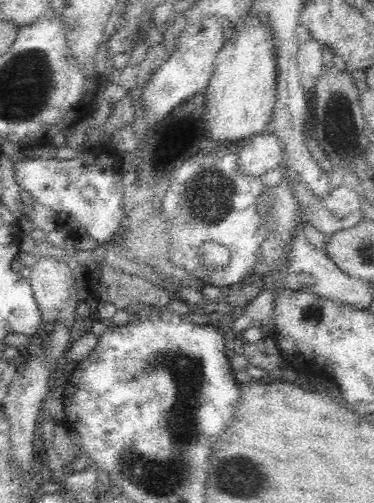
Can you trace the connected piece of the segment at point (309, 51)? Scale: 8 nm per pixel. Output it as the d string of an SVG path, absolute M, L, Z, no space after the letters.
M312 37L299 45L297 51L298 72L300 72L300 83L306 91L317 85L318 77L325 67L323 48Z

